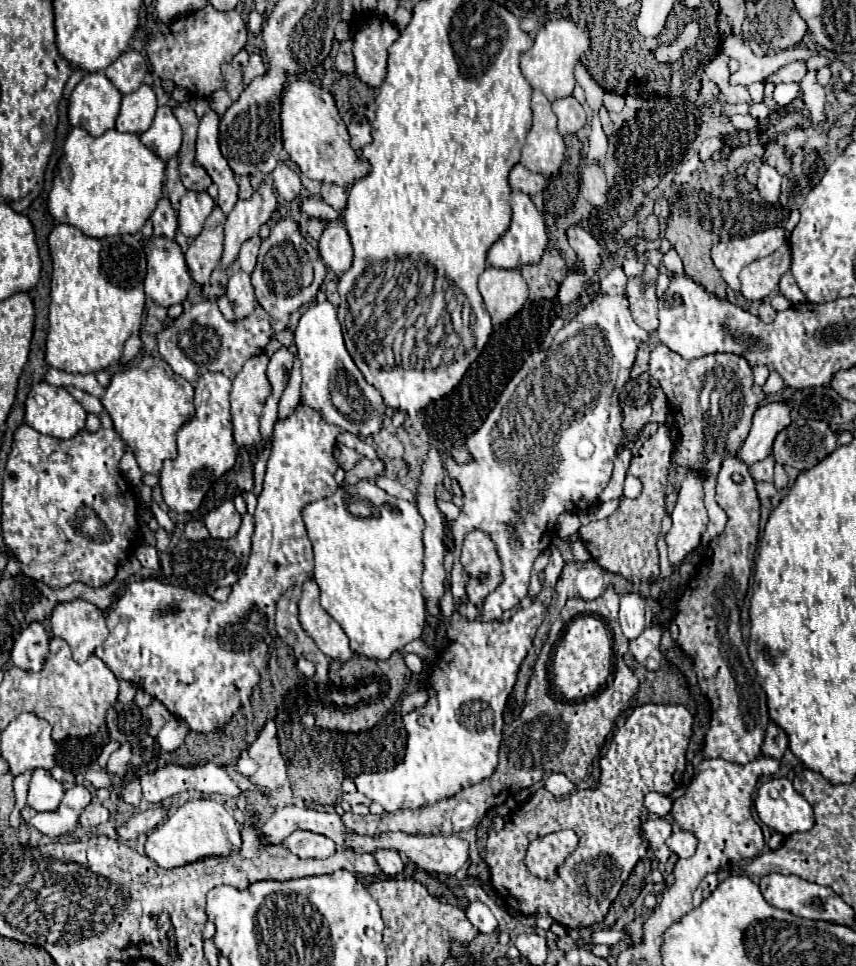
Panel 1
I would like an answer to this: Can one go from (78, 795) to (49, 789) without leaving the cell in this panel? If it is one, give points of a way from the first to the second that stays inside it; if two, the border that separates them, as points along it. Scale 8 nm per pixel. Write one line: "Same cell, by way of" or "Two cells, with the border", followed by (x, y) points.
Two cells, with the border (33, 812), (50, 812), (51, 810), (56, 810), (59, 807), (61, 800), (63, 799), (64, 791), (66, 788)

